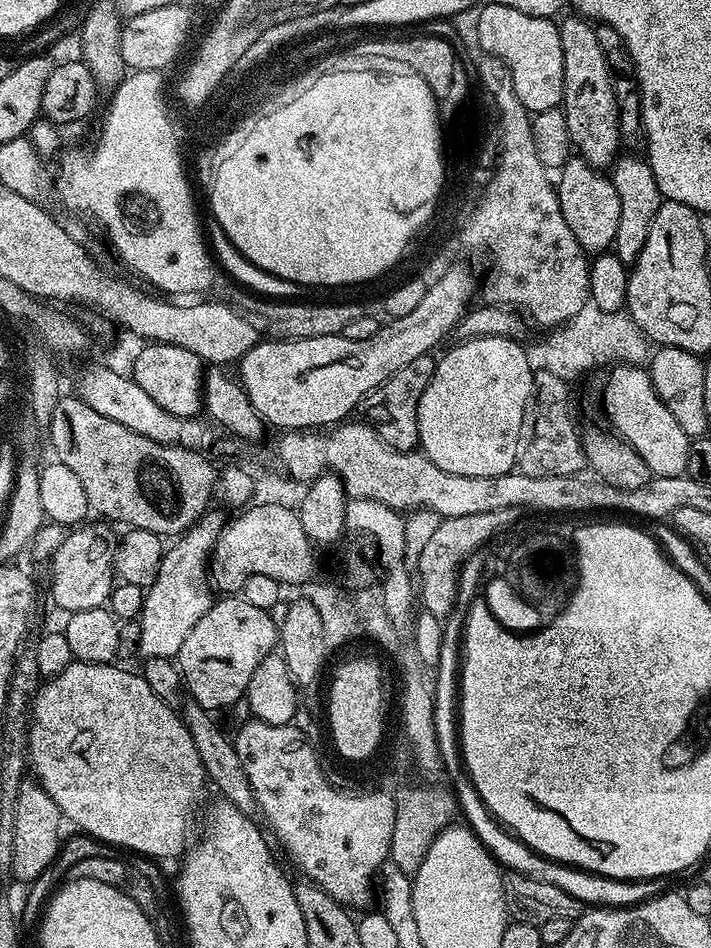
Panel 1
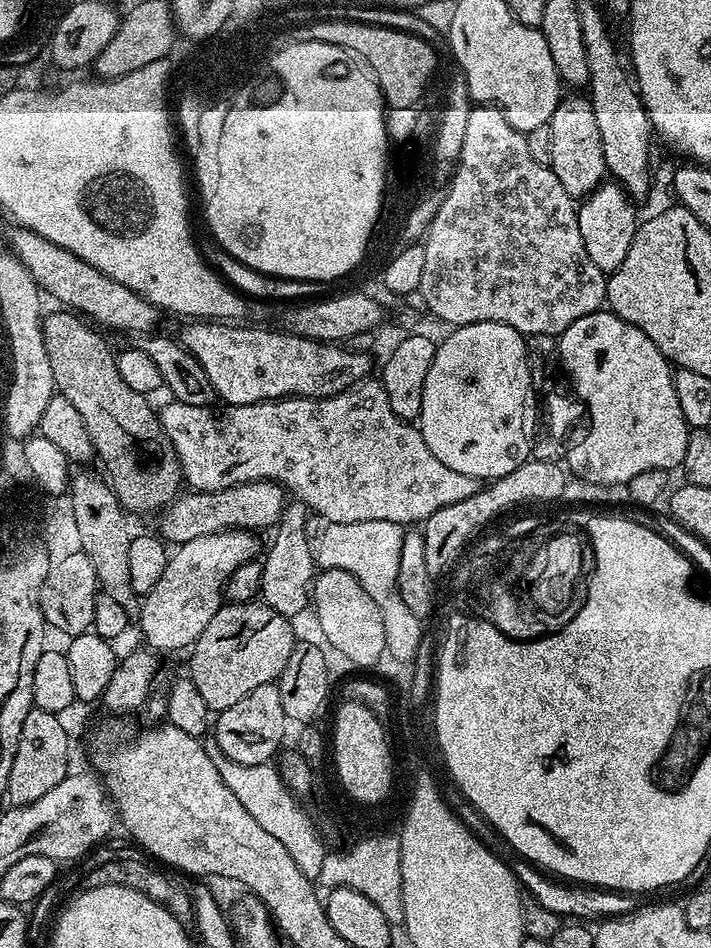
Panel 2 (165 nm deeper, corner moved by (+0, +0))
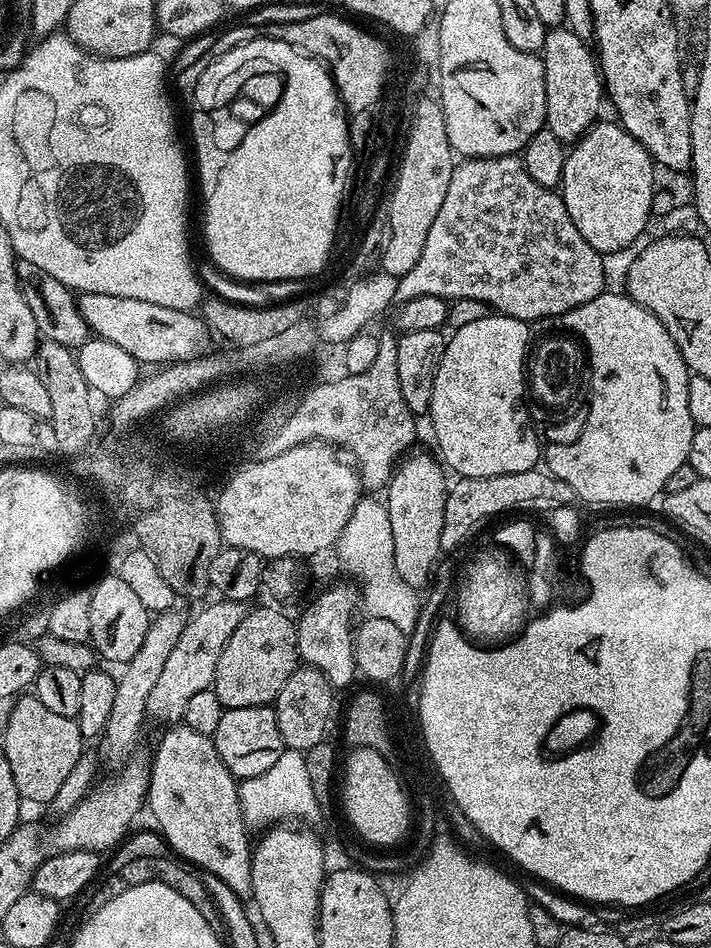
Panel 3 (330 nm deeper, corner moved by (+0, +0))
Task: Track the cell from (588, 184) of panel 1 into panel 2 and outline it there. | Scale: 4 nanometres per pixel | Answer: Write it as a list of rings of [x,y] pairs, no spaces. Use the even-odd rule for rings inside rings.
[[[584,94],[568,95],[561,99],[547,123],[552,159],[550,167],[558,182],[562,182],[566,194],[583,198],[605,183],[608,167],[602,154],[602,134],[598,134],[598,118],[594,118],[591,99]]]

